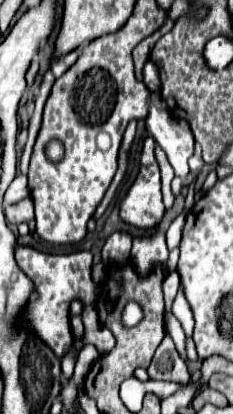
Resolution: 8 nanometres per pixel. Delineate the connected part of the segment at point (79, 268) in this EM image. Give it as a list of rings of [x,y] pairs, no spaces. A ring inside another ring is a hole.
[[[17,246],[17,264],[27,272],[27,276],[37,286],[37,300],[29,304],[25,310],[23,328],[33,328],[53,348],[53,352],[62,358],[73,346],[73,334],[69,332],[69,304],[79,298],[85,304],[93,302],[95,284],[91,280],[91,252],[75,252],[75,254],[43,254],[29,246]]]

